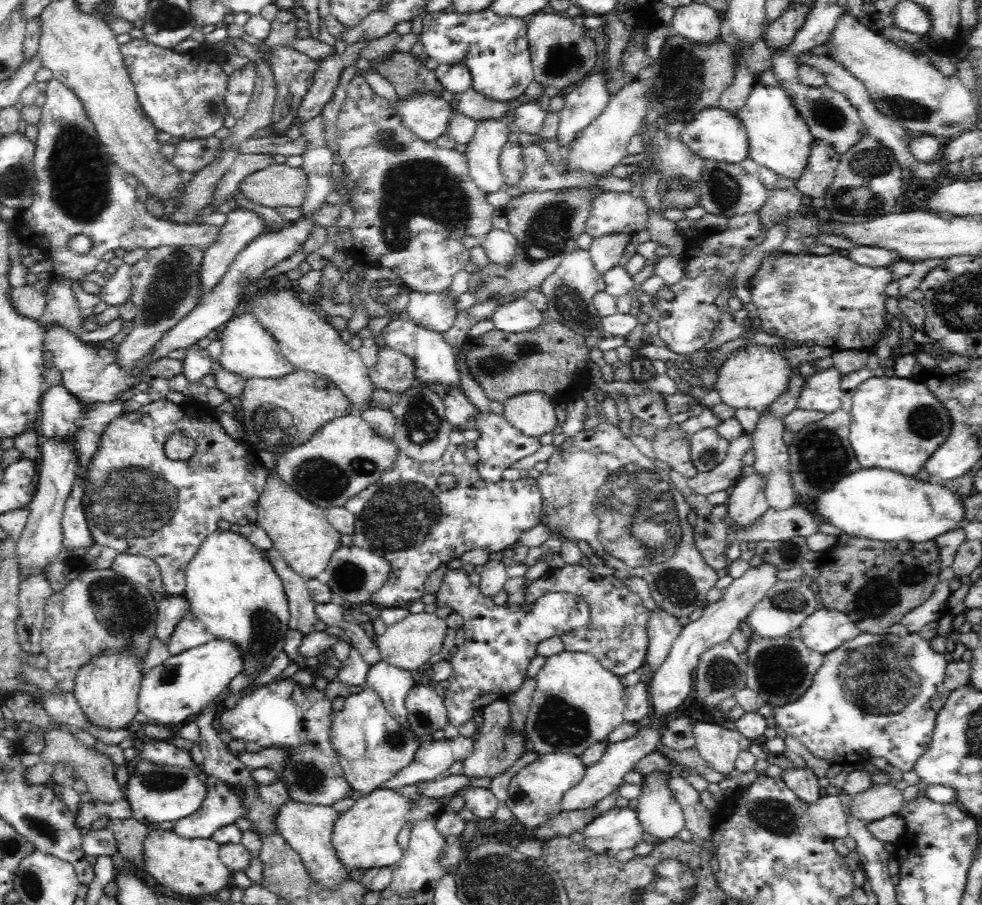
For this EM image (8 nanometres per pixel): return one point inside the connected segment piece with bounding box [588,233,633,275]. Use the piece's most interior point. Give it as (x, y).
(606, 252)

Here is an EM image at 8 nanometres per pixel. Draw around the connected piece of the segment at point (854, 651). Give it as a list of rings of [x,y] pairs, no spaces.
[[[862,632],[823,655],[822,666],[817,670],[812,686],[796,702],[773,706],[773,717],[786,733],[798,738],[816,758],[826,760],[831,766],[863,764],[871,758],[884,758],[903,773],[908,772],[926,752],[933,738],[937,712],[932,701],[944,690],[948,663],[944,654],[934,651],[918,632],[909,632],[906,636]]]

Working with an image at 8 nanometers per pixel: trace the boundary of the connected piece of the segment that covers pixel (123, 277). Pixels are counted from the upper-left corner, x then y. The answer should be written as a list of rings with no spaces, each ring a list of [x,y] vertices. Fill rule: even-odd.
[[[122,264],[120,268],[111,269],[106,275],[106,284],[101,288],[98,296],[102,302],[110,306],[120,305],[131,298],[132,284],[131,284],[131,270],[132,266]]]

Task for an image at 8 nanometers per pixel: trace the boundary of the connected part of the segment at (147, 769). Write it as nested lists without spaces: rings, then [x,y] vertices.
[[[137,758],[130,765],[125,798],[130,803],[133,818],[144,825],[153,826],[165,821],[176,823],[194,814],[206,798],[207,786],[198,778],[196,769],[170,764],[156,764]]]

